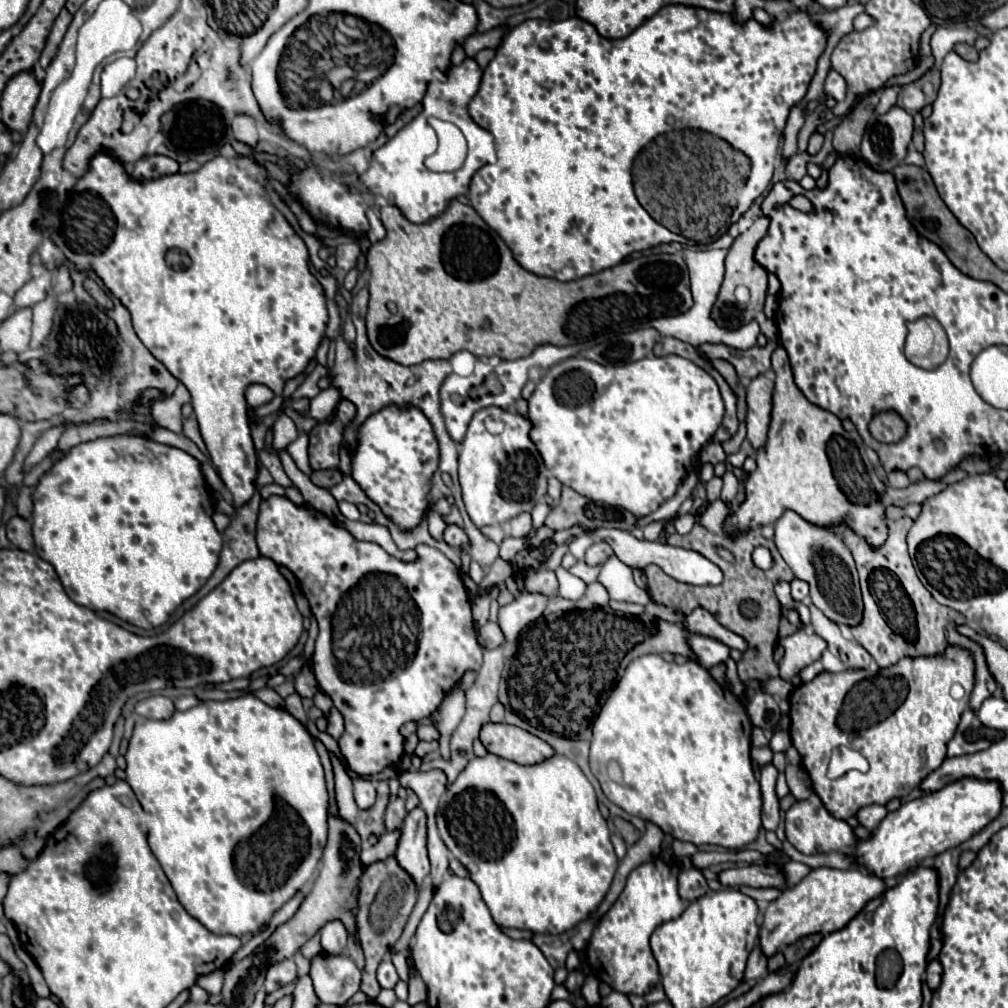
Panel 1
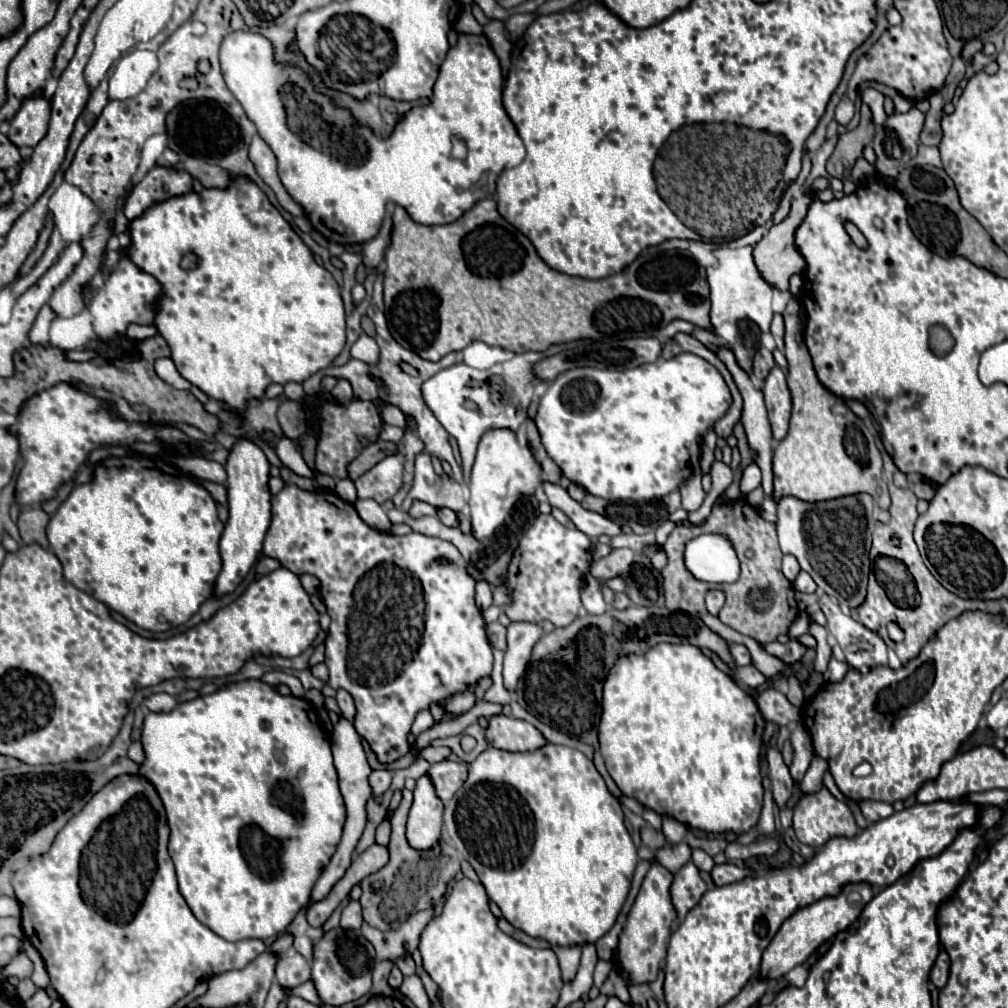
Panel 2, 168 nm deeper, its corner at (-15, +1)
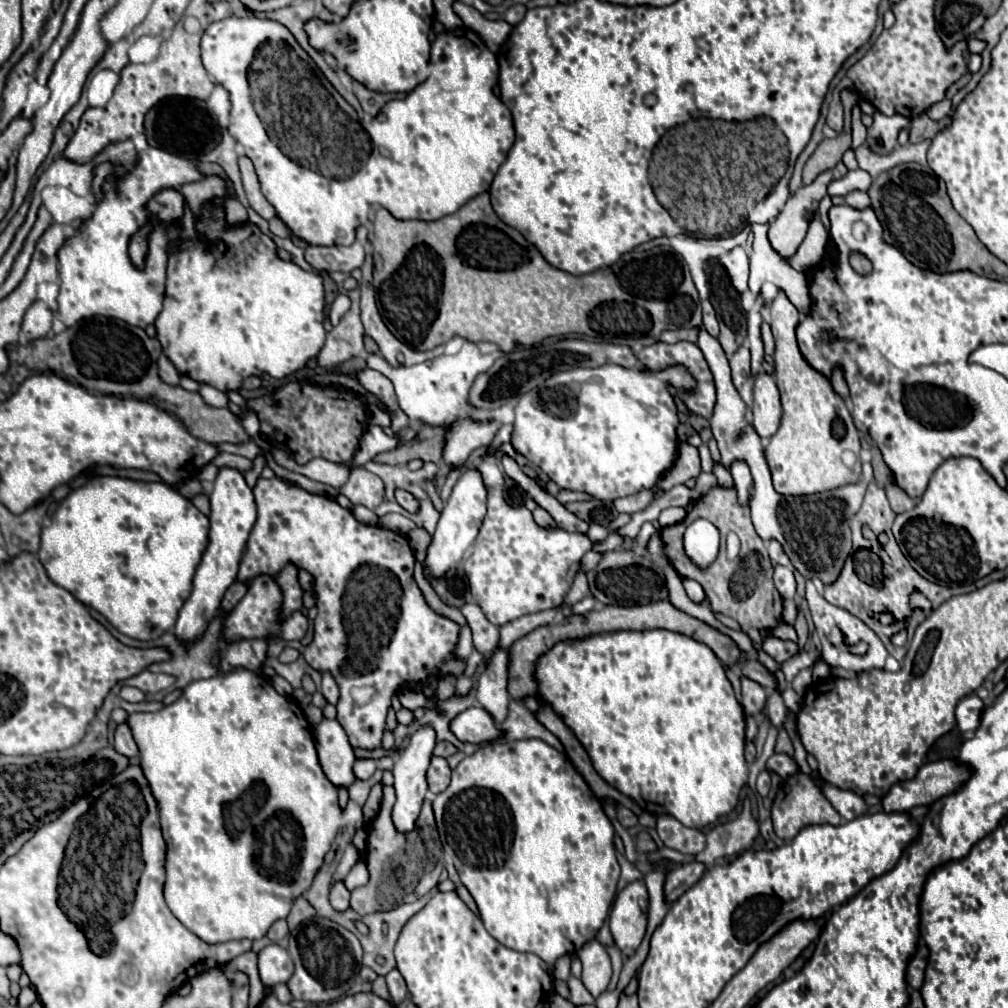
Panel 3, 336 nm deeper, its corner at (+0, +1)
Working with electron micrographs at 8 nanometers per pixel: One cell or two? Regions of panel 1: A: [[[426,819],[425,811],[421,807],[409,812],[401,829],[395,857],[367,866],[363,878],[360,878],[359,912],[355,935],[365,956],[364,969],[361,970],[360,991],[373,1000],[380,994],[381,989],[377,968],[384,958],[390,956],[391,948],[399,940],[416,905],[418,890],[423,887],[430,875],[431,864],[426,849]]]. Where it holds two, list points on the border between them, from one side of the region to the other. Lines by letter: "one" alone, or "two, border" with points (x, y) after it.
A: two, border (395, 857), (397, 864), (407, 873), (417, 890)

